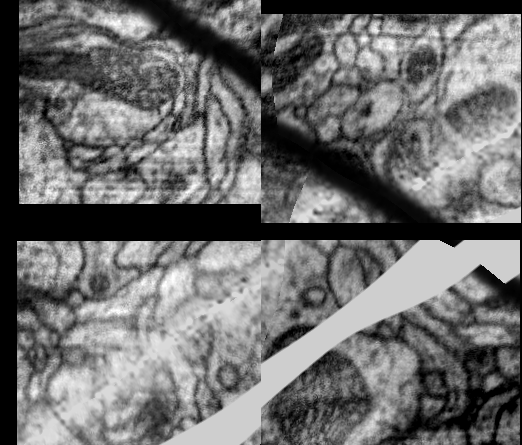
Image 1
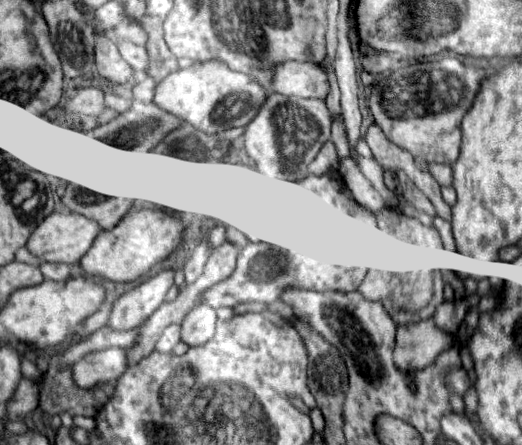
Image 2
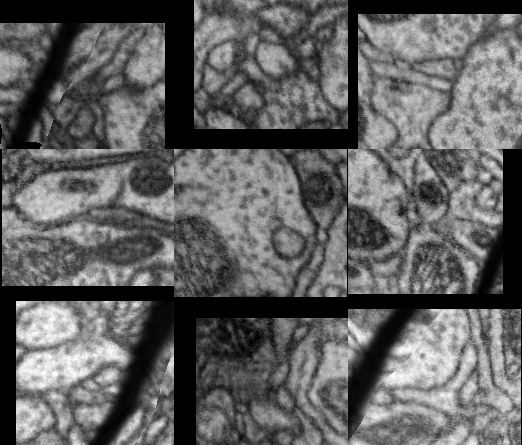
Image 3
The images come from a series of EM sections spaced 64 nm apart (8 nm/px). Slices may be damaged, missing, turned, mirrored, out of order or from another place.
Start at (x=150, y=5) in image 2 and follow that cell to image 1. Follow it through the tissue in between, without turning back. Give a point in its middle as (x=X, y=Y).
(x=347, y=50)

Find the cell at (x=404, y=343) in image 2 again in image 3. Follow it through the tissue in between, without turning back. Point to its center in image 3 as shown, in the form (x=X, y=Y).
(x=221, y=57)

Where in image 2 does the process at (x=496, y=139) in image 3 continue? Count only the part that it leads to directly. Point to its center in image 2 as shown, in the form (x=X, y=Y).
(x=503, y=175)

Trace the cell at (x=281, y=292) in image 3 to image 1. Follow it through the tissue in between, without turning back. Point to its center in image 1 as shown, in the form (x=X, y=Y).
(x=323, y=398)

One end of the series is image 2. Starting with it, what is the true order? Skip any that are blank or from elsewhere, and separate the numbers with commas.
2, 1, 3

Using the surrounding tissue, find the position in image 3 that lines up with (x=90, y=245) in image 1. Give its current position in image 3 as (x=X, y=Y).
(x=423, y=126)

